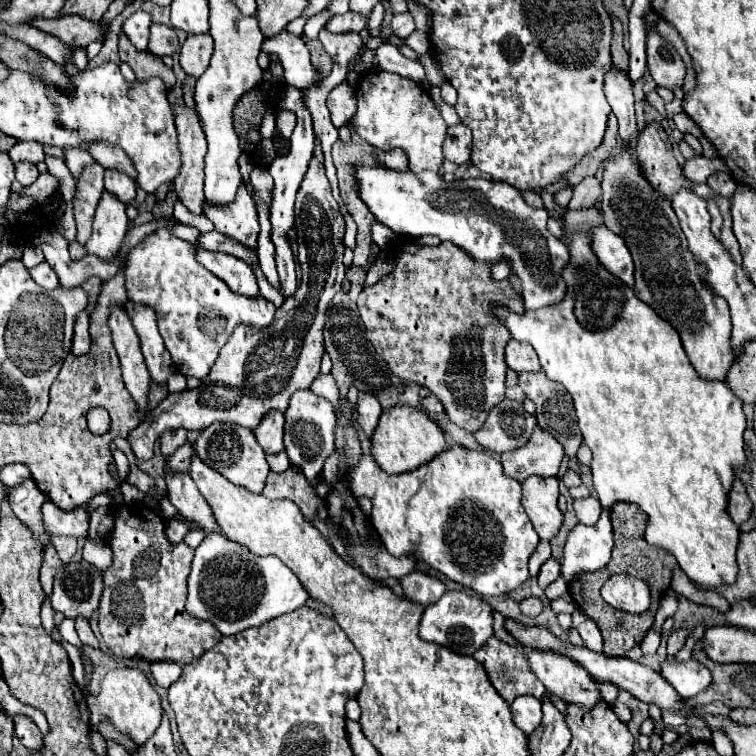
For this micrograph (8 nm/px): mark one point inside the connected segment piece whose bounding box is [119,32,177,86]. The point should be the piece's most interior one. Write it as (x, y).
(144, 64)

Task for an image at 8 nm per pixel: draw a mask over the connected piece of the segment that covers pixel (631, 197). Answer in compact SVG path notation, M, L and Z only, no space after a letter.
M623 152L615 154L605 164L601 188L601 212L605 226L627 242L635 262L635 296L649 304L677 330L683 348L701 378L725 382L733 364L727 304L703 286L703 274L699 274L699 266L695 266L695 260L687 254L687 240L683 238L677 216L671 208L671 200L659 198L659 194L655 194L655 190L639 178L635 156Z

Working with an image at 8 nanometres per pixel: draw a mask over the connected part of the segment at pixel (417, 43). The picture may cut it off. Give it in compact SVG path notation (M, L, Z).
M415 30L408 39L400 39L397 36L392 36L387 42L395 46L406 44L420 56L430 51L429 35L421 30Z

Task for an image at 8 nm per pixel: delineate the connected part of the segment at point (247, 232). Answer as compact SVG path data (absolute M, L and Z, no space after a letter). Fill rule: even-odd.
M245 184L243 190L239 190L235 202L231 206L225 206L225 210L213 210L213 206L205 206L205 216L215 224L215 228L231 238L237 240L245 248L255 248L257 246L257 236L259 236L259 218L257 218L257 208L253 196L247 192Z

